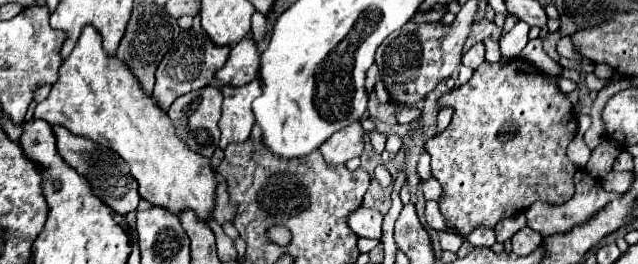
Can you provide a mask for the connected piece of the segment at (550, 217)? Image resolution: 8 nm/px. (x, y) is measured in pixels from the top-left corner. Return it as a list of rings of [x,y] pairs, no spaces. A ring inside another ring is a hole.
[[[578,169],[578,173],[574,175],[574,183],[576,183],[576,193],[574,193],[574,197],[572,197],[570,201],[566,201],[564,205],[556,205],[556,207],[554,207],[554,205],[546,205],[546,203],[542,203],[542,201],[532,203],[532,205],[524,211],[524,215],[526,215],[526,219],[528,219],[528,227],[534,229],[534,231],[538,231],[542,237],[568,233],[570,229],[574,229],[574,227],[586,223],[588,219],[592,219],[594,215],[598,215],[602,209],[606,209],[610,201],[614,201],[614,199],[620,197],[620,195],[616,195],[616,193],[608,193],[608,191],[602,187],[602,183],[600,183],[598,179],[594,179],[594,177],[590,177],[584,169]]]

